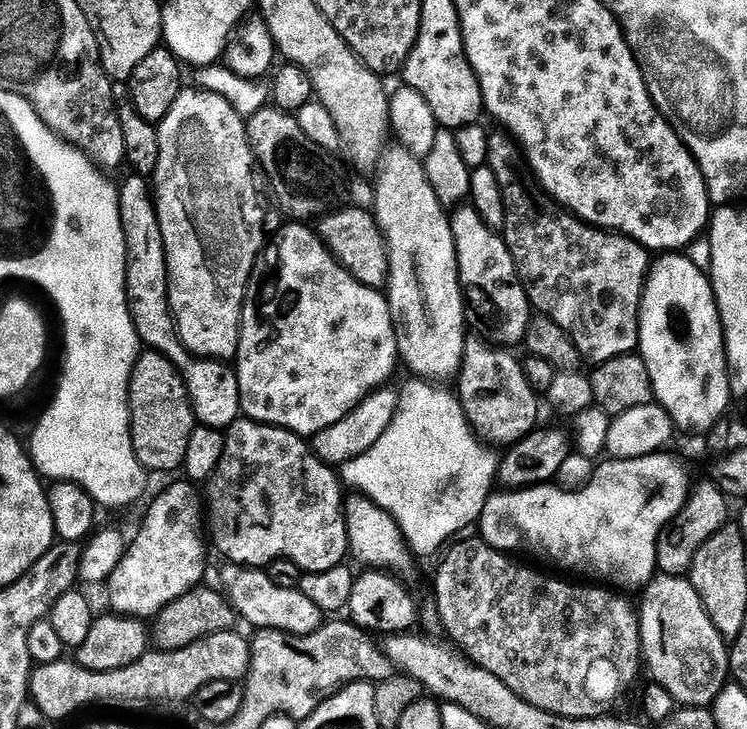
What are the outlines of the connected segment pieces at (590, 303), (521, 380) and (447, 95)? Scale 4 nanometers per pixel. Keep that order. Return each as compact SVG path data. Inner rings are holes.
M545 191L538 200L526 202L530 218L516 226L524 226L522 232L528 232L532 242L524 244L520 236L502 235L528 292L528 303L566 330L589 365L629 355L640 334L640 300L650 271L649 249L628 236L605 232L578 219Z
M483 338L465 339L464 361L458 373L458 399L468 416L472 431L481 441L511 446L529 436L537 427L540 400L524 373L524 368L512 357L513 353L493 346Z
M445 6L445 8L424 7L422 10L420 33L410 58L404 63L402 69L403 76L403 83L407 87L413 88L418 94L422 94L422 98L426 98L426 106L430 106L437 125L441 129L459 130L468 124L477 123L481 119L479 116L483 117L485 115L486 109L480 83L470 66L467 54L464 53L464 39L462 38L460 19L458 18L458 10L456 8L451 6Z

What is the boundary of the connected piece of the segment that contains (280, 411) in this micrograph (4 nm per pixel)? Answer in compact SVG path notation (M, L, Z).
M288 222L280 232L280 281L276 284L276 297L272 304L264 308L268 316L276 319L276 332L248 332L241 331L240 345L236 351L234 371L237 378L238 390L240 391L240 410L249 420L256 420L259 424L273 424L276 428L285 428L297 436L311 438L316 433L334 426L346 414L350 414L355 408L373 392L383 389L384 384L392 376L396 364L398 368L398 353L396 351L396 327L392 324L392 315L388 309L388 302L383 291L368 288L359 284L343 266L337 261L332 252L324 247L319 231L315 227L304 222Z

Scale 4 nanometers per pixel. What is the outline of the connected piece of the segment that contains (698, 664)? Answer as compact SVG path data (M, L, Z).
M657 575L643 589L644 601L638 604L640 617L640 652L648 663L651 679L661 684L686 708L715 705L718 694L730 680L729 645L710 622L694 590L691 579L682 576Z

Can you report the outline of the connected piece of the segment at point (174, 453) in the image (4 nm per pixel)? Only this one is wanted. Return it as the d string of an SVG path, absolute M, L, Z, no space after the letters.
M141 351L128 383L128 409L132 415L132 445L140 465L152 474L178 471L188 456L192 431L197 430L198 423L187 386L163 351Z

